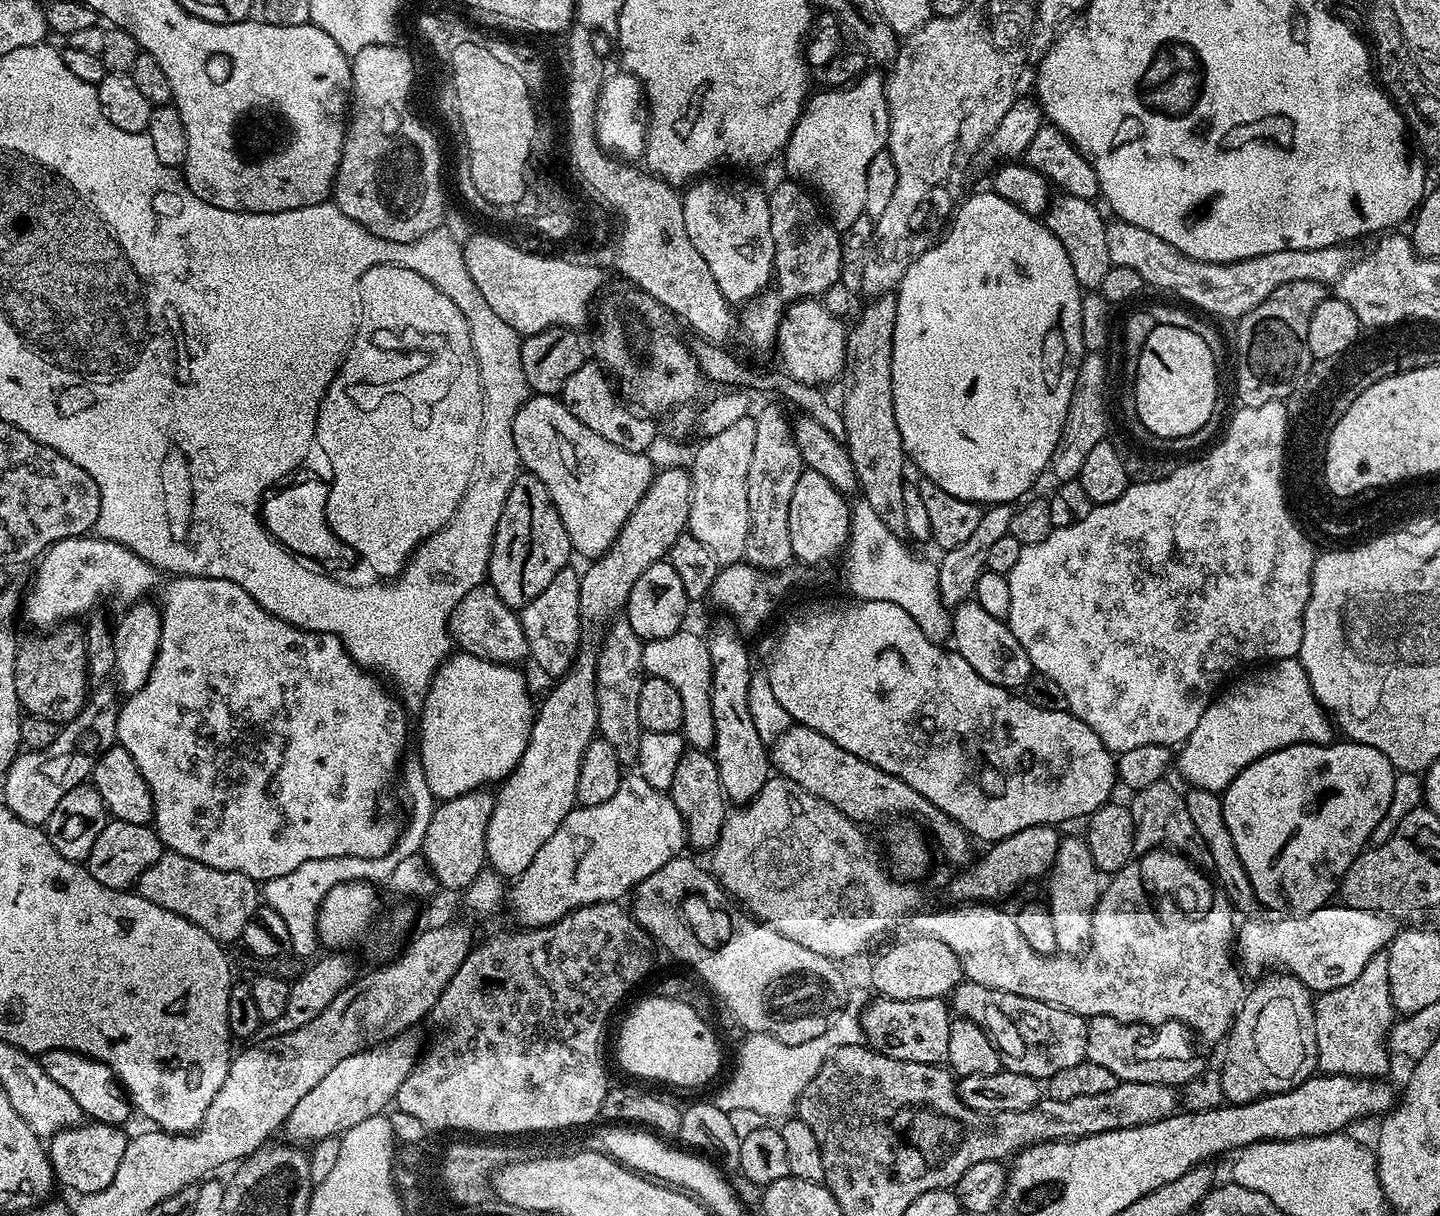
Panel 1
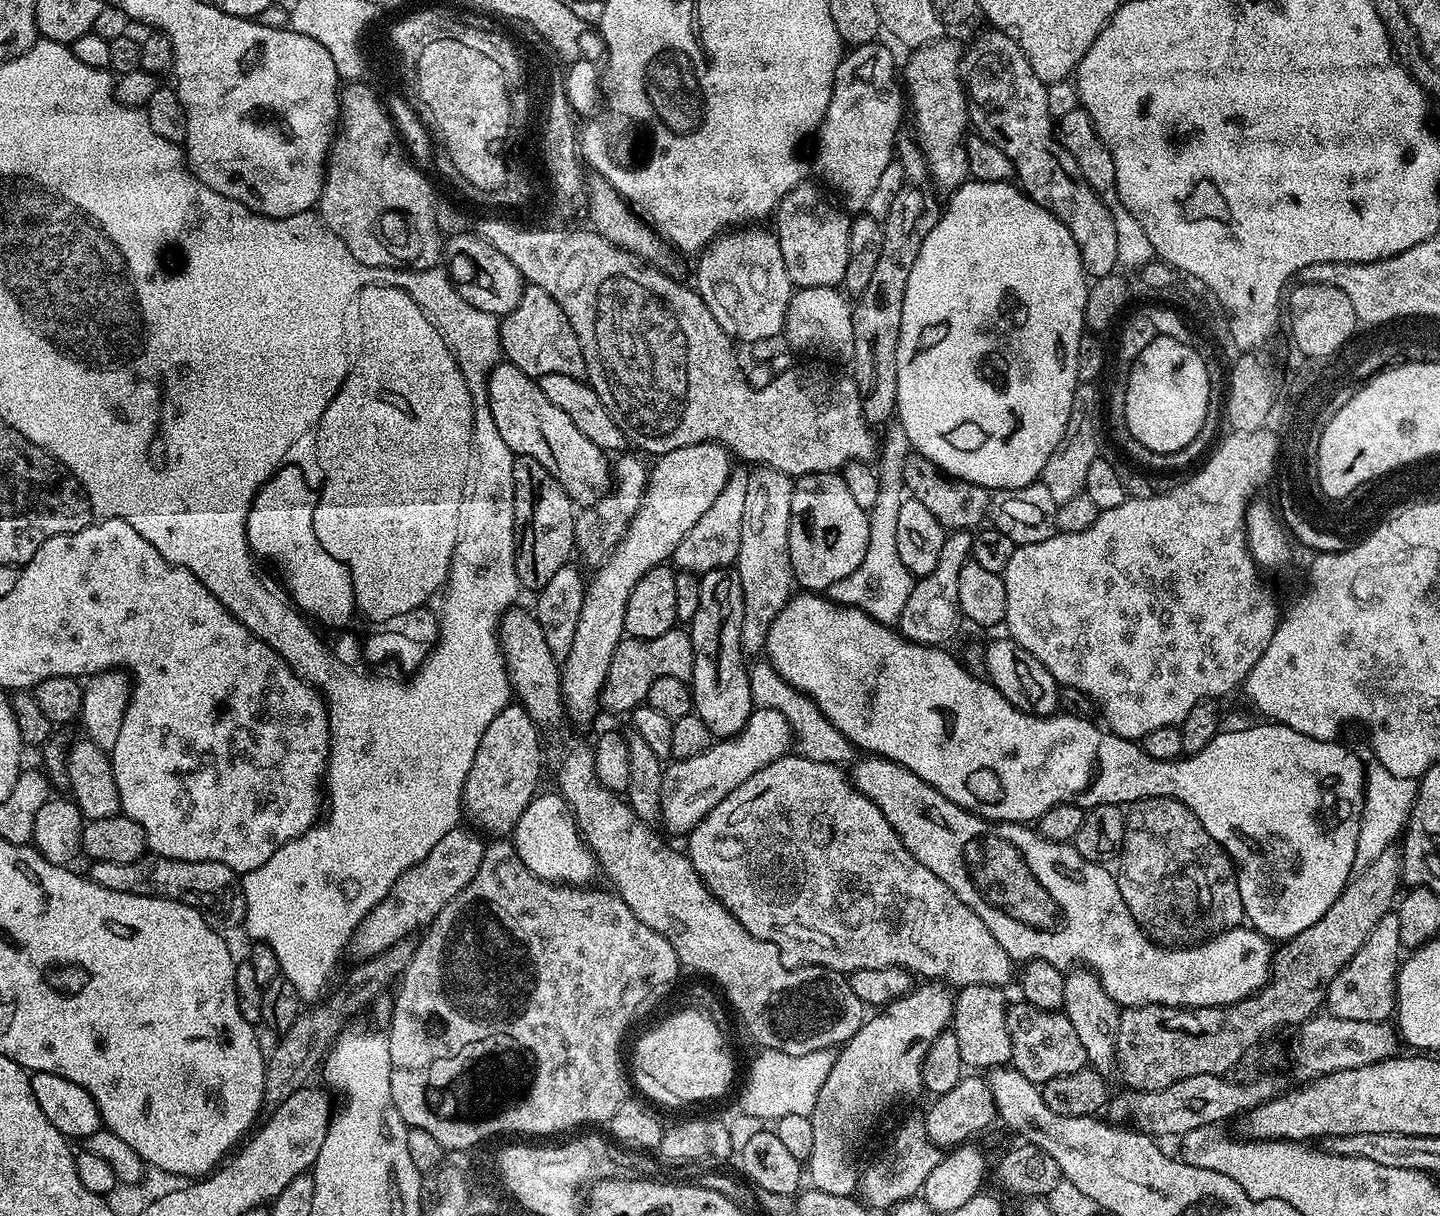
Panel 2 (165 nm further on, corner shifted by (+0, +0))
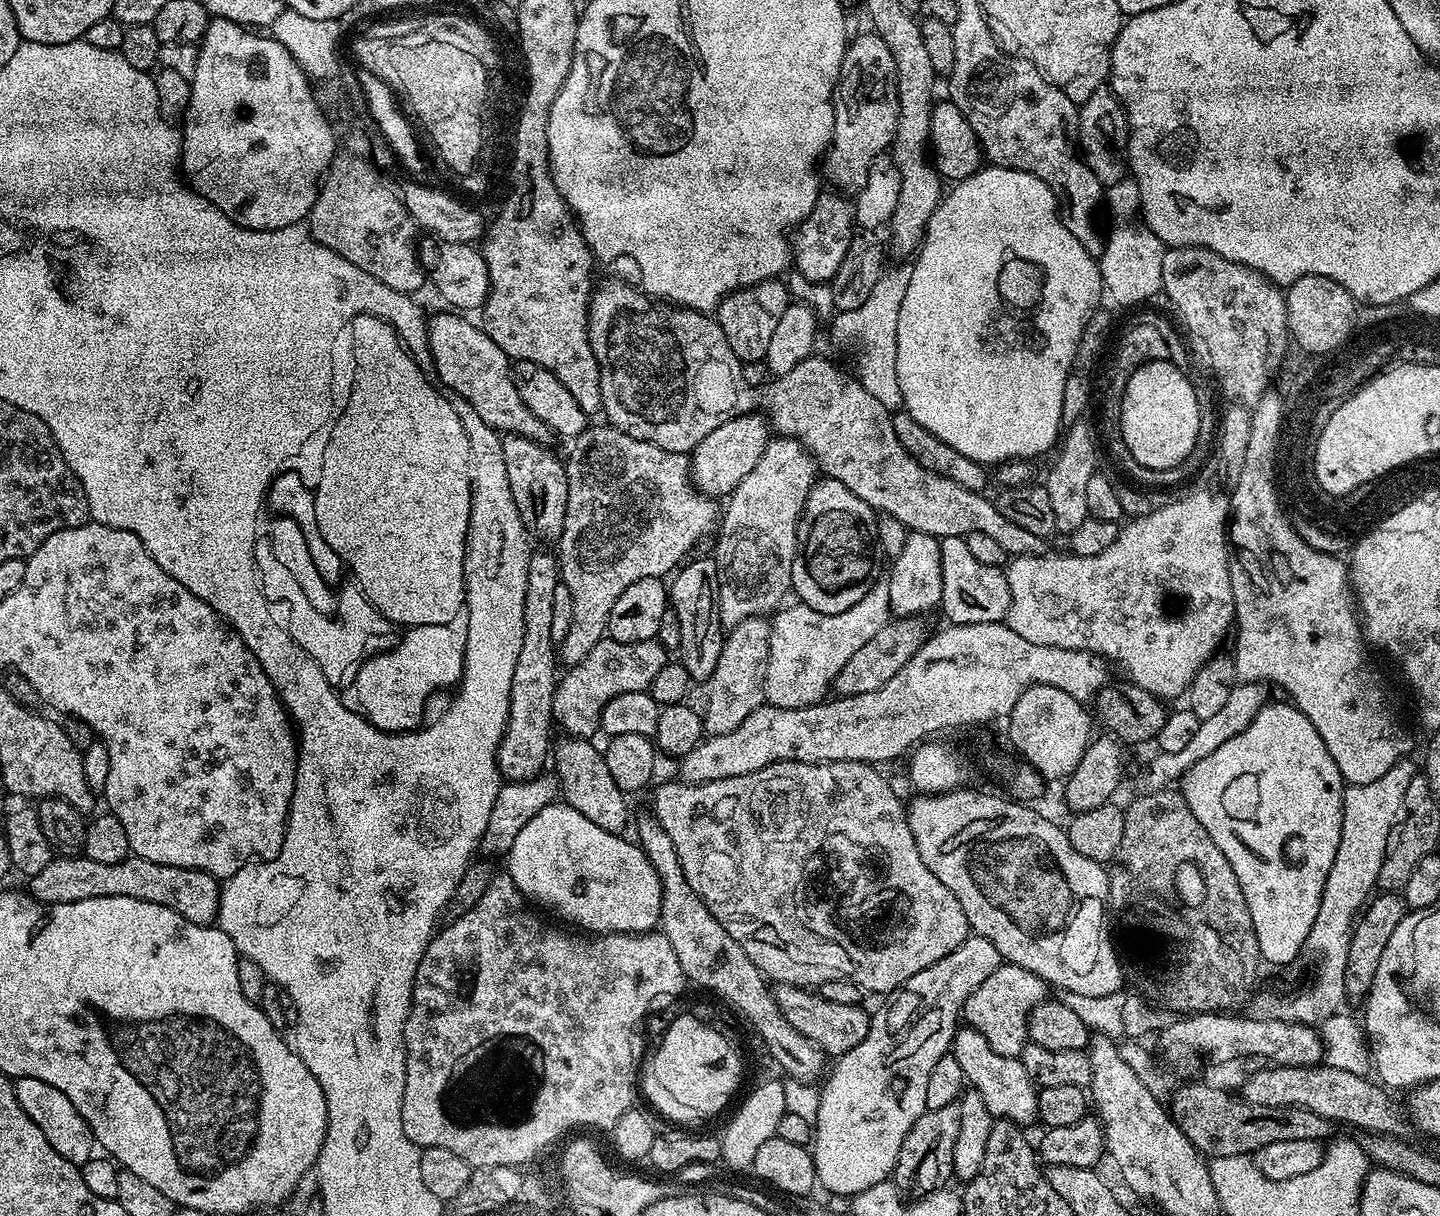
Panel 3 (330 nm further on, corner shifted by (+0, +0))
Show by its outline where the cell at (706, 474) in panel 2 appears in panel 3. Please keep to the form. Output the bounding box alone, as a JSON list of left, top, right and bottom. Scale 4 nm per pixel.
[692,415,770,498]

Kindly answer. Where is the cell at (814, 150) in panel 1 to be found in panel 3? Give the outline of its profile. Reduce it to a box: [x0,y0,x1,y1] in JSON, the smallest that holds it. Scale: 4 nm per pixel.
[827,34,898,194]

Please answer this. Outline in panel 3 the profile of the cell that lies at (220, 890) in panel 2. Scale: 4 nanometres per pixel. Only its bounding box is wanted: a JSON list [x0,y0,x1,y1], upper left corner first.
[27,854,221,924]

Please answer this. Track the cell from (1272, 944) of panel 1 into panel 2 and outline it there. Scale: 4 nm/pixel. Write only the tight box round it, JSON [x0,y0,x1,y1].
[850,754,1274,1009]

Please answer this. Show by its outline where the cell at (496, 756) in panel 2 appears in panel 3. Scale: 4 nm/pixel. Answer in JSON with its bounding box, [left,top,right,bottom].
[496,551,561,781]

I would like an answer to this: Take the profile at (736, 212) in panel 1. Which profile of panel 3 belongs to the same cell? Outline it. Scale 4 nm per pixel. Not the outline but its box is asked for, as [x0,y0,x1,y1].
[714,278,790,365]

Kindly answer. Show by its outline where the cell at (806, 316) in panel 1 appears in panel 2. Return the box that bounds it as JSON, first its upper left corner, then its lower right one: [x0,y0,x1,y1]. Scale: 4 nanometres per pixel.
[783,288,854,362]

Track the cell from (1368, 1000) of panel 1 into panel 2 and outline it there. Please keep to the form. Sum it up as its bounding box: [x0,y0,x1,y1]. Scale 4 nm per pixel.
[1327,910,1404,1021]

